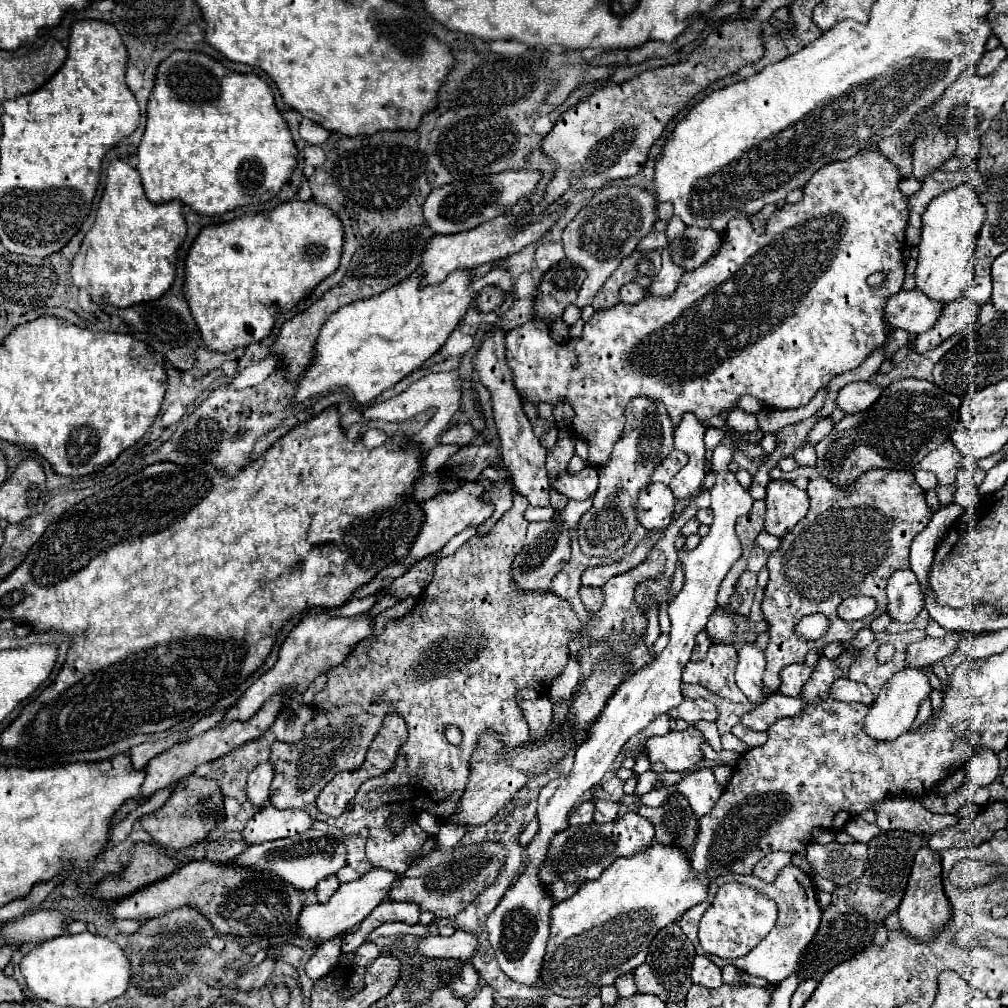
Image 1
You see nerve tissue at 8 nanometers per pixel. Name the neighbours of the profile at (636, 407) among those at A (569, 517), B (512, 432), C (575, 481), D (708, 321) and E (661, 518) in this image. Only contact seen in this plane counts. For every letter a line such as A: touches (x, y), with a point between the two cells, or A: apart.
A: touches (583, 514)
B: apart
C: touches (598, 483)
D: touches (624, 420)
E: touches (636, 502)

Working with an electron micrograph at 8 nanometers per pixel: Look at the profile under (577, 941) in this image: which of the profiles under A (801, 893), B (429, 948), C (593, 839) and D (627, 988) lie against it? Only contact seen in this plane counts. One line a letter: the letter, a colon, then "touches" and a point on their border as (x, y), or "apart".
A: touches (698, 903)
B: apart
C: touches (603, 871)
D: touches (621, 975)

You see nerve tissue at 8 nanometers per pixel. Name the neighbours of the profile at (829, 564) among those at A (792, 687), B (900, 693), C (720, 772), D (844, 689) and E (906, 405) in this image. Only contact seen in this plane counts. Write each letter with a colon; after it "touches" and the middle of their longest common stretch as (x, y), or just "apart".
A: touches (783, 668)
B: apart
C: apart
D: apart
E: touches (861, 476)

